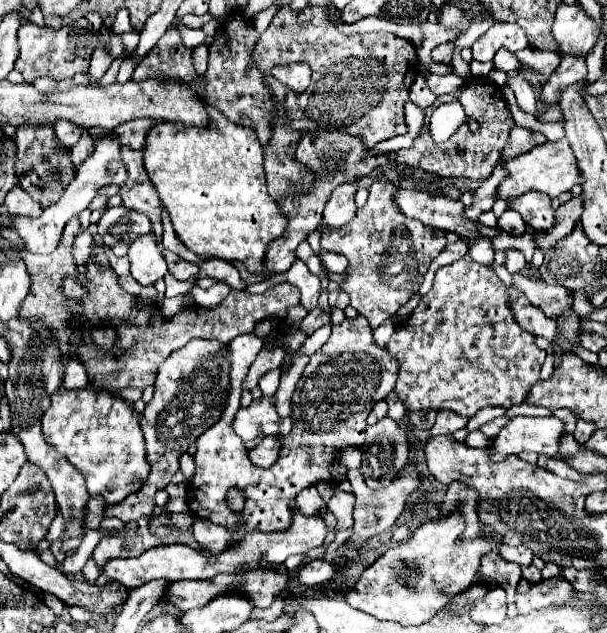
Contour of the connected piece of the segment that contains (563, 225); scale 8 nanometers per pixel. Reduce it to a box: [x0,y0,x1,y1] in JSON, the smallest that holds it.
[538,196,584,252]

